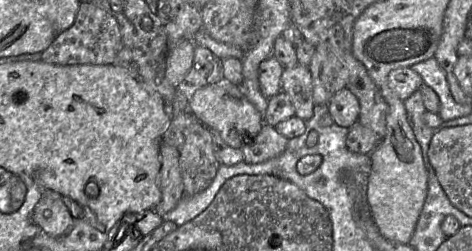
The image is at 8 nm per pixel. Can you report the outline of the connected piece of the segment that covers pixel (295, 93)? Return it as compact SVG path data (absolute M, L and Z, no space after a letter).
M298 63L294 67L284 67L281 76L282 90L285 91L294 106L295 115L304 121L309 120L314 114L313 83L310 69Z

